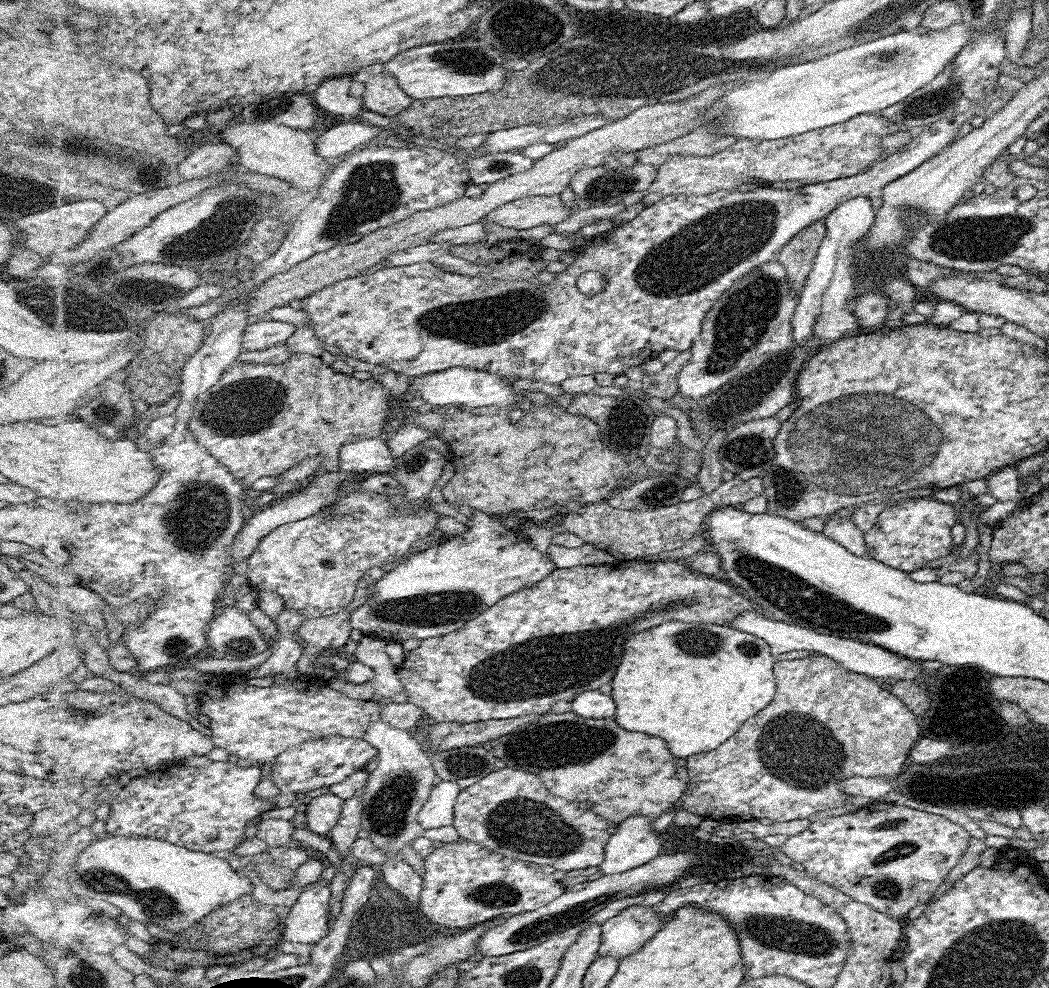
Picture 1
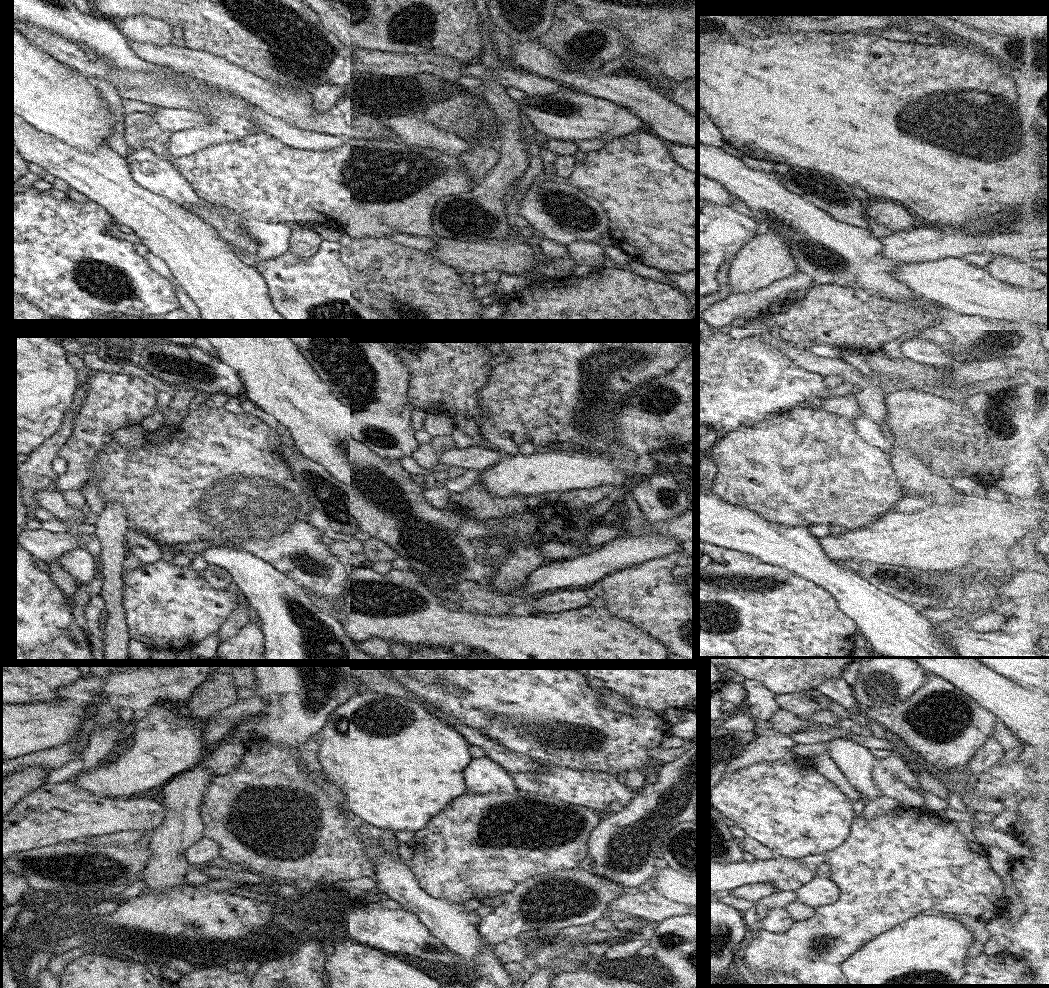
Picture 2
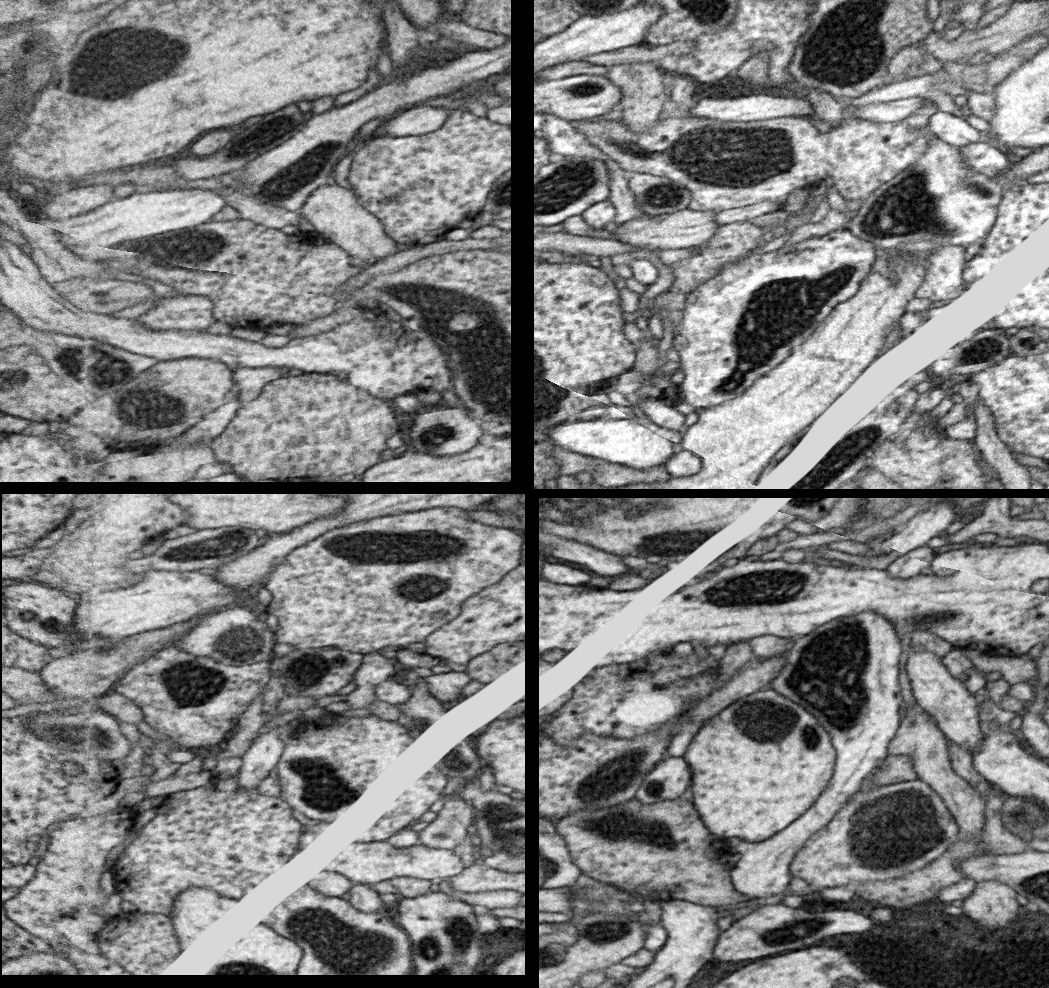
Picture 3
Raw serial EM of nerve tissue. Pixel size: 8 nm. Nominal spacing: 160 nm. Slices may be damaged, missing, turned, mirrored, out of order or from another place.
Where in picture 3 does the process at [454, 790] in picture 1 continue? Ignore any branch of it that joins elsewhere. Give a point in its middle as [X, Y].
[366, 863]

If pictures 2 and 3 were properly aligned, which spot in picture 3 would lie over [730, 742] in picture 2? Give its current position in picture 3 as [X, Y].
[404, 709]

